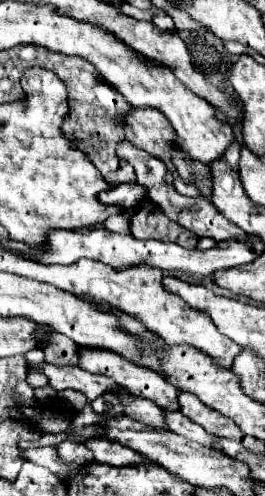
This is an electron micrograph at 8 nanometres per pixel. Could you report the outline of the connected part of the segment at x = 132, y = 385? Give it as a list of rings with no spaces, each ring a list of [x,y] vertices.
[[[81,347],[79,349],[79,367],[89,371],[89,373],[103,373],[107,377],[113,377],[115,381],[119,381],[119,385],[123,385],[131,395],[149,399],[153,403],[157,403],[161,409],[165,411],[179,411],[179,389],[175,389],[175,385],[167,385],[167,381],[163,381],[161,373],[155,373],[153,369],[143,369],[141,365],[135,365],[131,361],[127,361],[125,357],[119,357],[113,351],[103,351],[103,349],[87,349]]]

